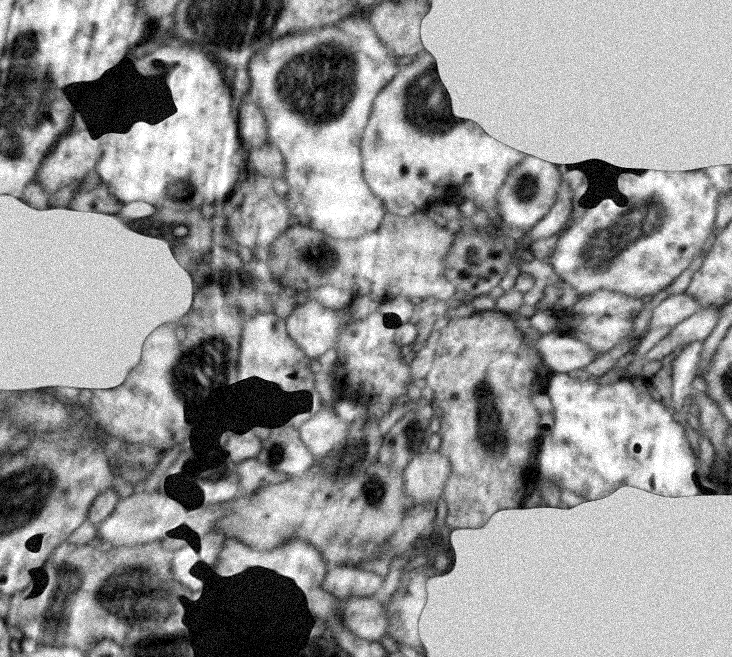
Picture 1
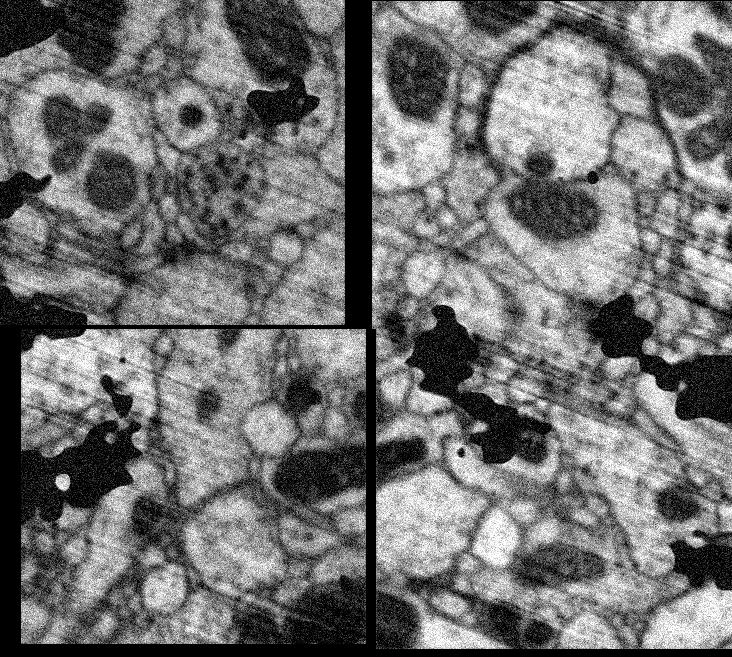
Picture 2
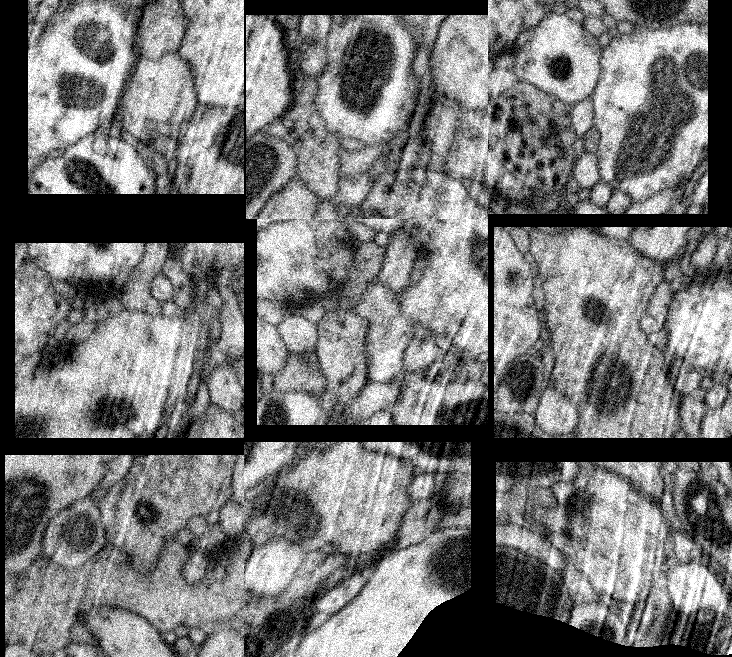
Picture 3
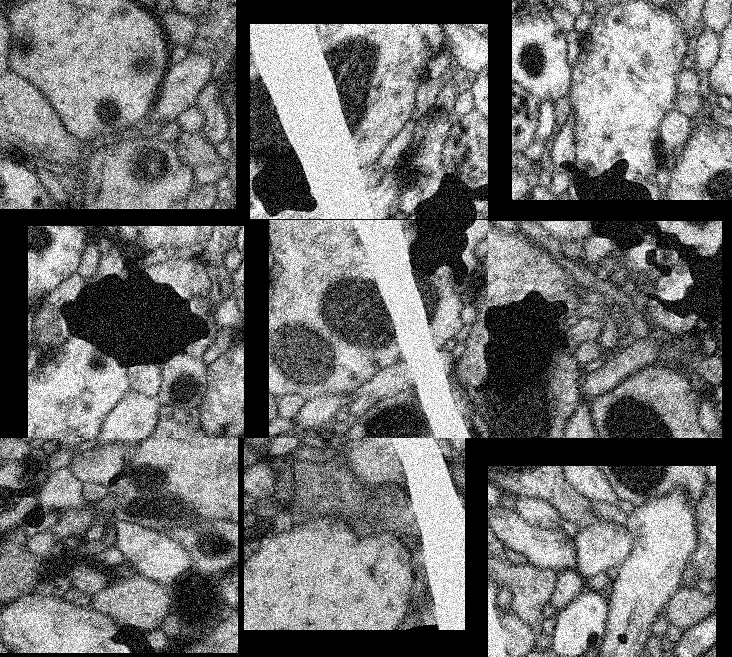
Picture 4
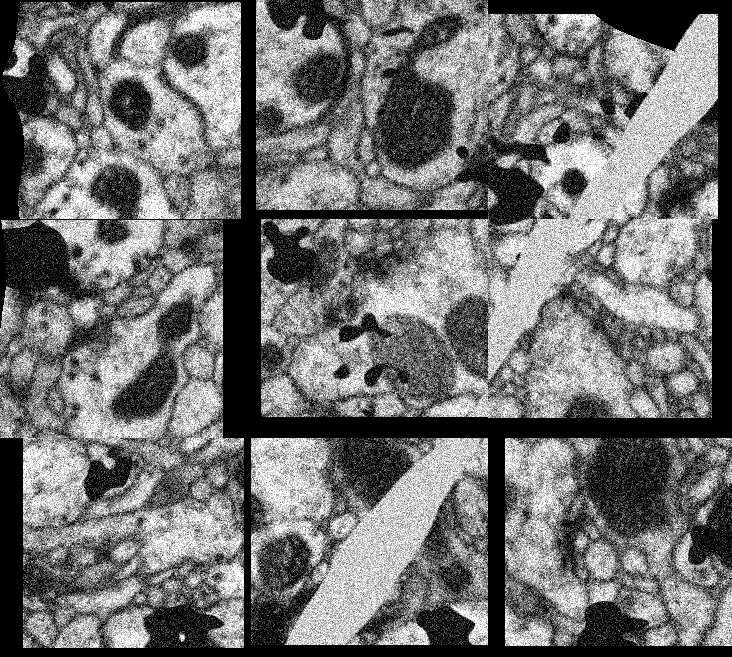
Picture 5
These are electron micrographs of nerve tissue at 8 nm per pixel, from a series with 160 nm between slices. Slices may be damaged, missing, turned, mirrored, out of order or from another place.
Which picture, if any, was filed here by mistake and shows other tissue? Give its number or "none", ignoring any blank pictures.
none

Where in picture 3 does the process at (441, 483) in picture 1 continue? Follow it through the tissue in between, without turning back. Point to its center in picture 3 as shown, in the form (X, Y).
(556, 414)

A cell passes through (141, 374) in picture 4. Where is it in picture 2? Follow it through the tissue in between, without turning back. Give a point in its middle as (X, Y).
(526, 385)

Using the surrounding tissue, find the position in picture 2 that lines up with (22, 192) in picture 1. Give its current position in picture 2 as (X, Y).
(679, 182)

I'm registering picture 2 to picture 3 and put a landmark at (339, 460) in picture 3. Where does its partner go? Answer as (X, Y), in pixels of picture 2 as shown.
(450, 478)

